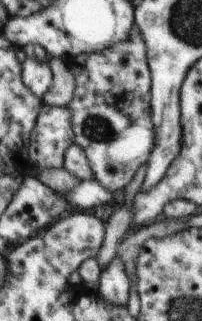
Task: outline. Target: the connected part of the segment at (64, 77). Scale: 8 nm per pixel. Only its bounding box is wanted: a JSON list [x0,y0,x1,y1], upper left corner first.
[43,57,76,107]

